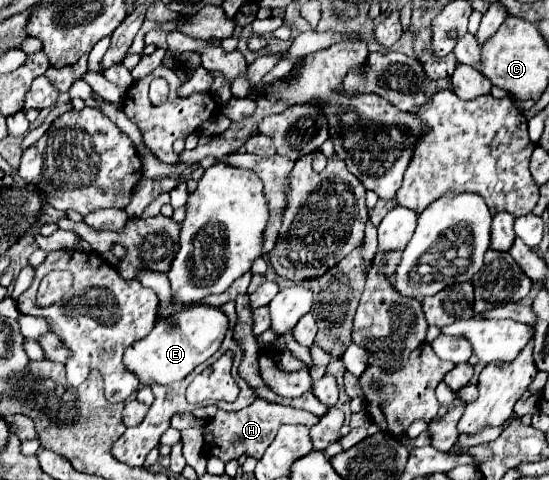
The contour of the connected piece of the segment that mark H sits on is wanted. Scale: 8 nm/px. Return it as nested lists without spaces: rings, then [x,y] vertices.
[[[257,399],[251,405],[247,405],[245,409],[239,411],[217,411],[217,415],[207,423],[205,431],[203,431],[203,439],[205,439],[205,451],[219,457],[221,461],[231,461],[231,459],[239,459],[243,453],[253,455],[257,459],[261,459],[261,455],[265,453],[265,449],[271,445],[271,441],[275,439],[275,433],[279,429],[279,425],[285,423],[301,423],[307,427],[313,427],[319,421],[317,415],[303,411],[303,409],[295,409],[289,405],[279,405],[279,403],[269,403],[265,399]]]

